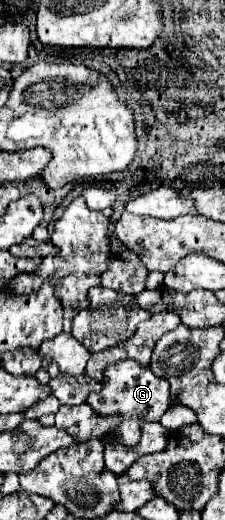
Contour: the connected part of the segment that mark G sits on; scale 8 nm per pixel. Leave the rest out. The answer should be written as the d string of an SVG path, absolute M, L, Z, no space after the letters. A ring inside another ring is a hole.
M130 359L108 365L106 377L102 377L102 391L90 393L86 403L90 403L90 407L100 415L120 415L122 417L118 427L104 437L102 442L106 443L110 436L116 436L118 443L122 443L126 447L138 445L140 433L142 433L142 423L160 421L162 413L166 413L172 407L170 393L168 393L168 381L162 377L156 377L150 371L150 367L138 365L138 361L130 361Z

